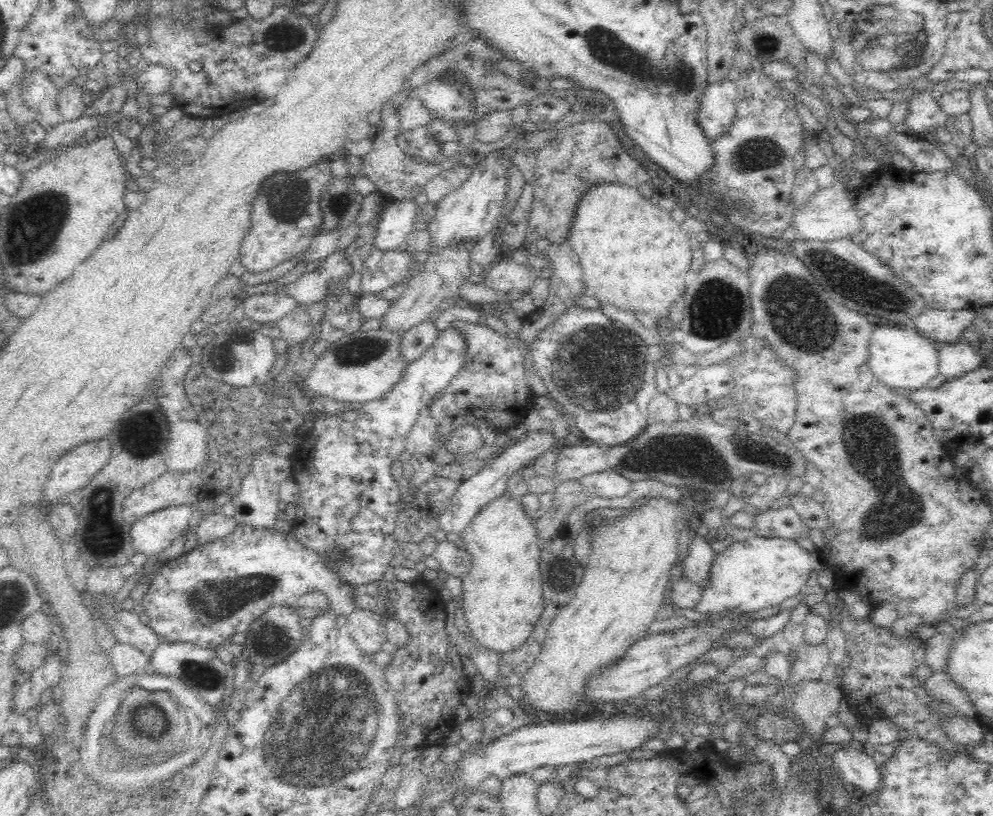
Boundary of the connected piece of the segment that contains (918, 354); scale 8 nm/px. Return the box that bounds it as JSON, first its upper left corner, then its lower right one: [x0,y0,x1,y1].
[867,325,939,392]

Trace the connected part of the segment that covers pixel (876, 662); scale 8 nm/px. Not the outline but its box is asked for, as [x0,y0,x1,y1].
[810,601,962,751]

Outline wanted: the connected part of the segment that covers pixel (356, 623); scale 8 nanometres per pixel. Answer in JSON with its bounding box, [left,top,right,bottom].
[348,609,386,655]

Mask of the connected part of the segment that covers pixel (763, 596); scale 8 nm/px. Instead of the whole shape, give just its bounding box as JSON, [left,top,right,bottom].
[693,534,826,614]

